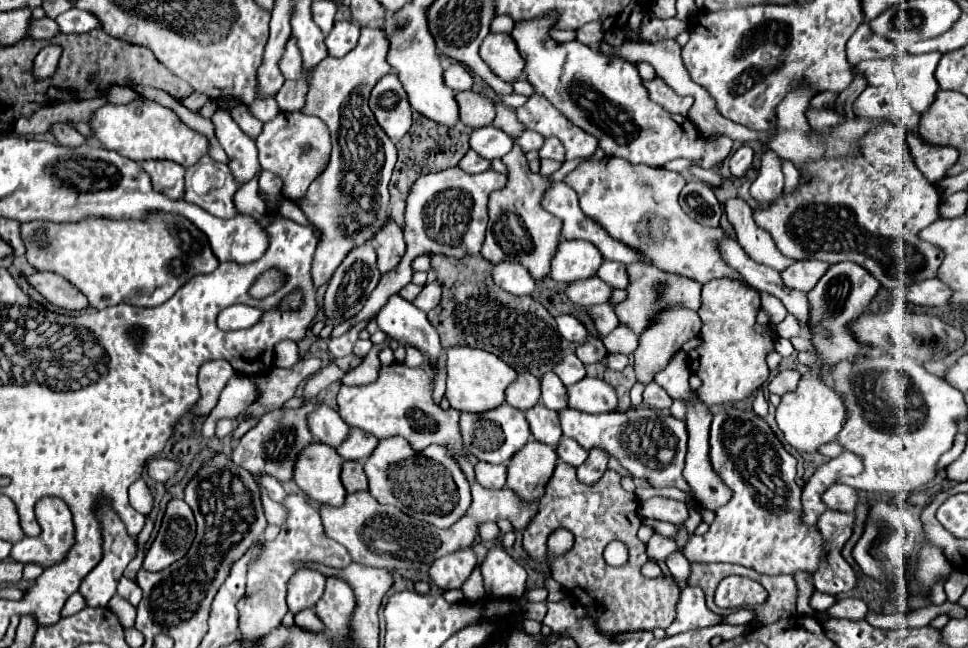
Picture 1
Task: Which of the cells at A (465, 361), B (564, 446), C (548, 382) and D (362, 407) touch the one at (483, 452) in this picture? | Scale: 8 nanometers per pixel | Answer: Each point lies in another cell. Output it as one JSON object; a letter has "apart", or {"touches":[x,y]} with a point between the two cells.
{"A":{"touches":[482,411]},"B":"apart","C":"apart","D":{"touches":[460,435]}}

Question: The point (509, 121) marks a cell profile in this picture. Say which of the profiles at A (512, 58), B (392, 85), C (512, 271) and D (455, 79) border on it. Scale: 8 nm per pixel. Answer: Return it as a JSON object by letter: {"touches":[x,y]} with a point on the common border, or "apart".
{"A":"apart","B":"apart","C":"apart","D":"apart"}

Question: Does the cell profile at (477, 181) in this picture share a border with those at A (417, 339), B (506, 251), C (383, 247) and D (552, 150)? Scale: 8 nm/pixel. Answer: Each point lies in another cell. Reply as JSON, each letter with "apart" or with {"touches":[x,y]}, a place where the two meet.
{"A":{"touches":[386,302]},"B":{"touches":[487,205]},"C":{"touches":[402,256]},"D":"apart"}

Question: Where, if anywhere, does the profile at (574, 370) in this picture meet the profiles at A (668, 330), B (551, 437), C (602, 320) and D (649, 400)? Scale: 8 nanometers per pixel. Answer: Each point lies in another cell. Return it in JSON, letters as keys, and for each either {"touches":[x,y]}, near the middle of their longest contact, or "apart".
{"A":"apart","B":"apart","C":"apart","D":"apart"}

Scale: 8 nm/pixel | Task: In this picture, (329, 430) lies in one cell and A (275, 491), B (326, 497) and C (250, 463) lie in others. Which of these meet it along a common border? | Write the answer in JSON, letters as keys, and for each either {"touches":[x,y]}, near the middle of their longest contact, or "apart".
{"A":"apart","B":{"touches":[325,443]},"C":{"touches":[306,422]}}

